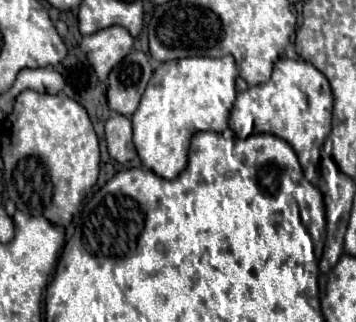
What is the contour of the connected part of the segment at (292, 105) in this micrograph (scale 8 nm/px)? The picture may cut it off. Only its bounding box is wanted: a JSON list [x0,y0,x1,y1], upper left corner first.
[230,59,332,181]

